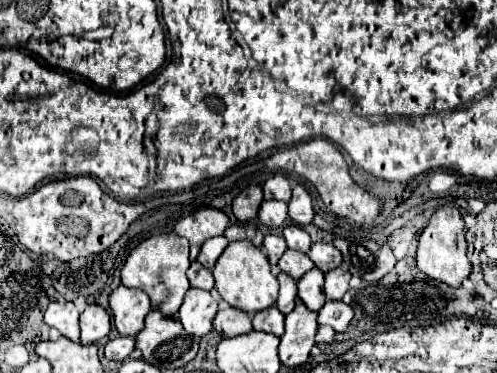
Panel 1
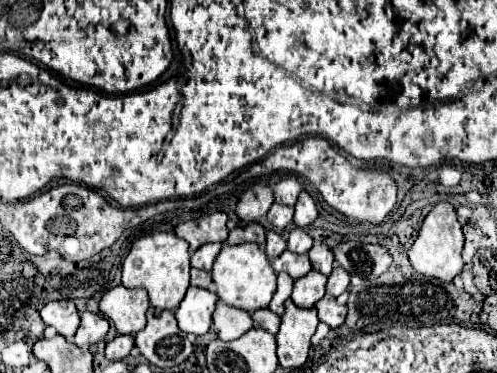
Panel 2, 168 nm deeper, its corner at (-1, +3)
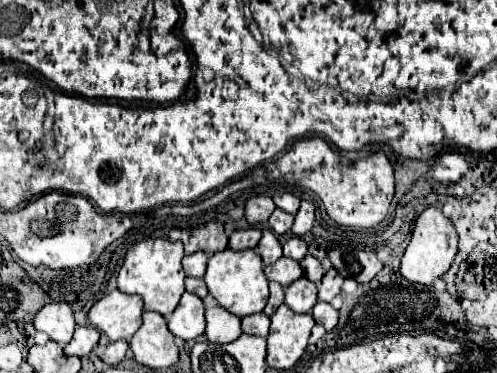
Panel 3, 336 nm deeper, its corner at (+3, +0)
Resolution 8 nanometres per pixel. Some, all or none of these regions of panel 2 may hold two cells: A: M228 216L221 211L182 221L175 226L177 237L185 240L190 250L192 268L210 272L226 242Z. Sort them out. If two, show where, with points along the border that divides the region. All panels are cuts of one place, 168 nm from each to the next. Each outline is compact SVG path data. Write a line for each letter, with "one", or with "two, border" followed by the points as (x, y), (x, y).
A: two, border (223, 243), (220, 241), (205, 242), (190, 252)

